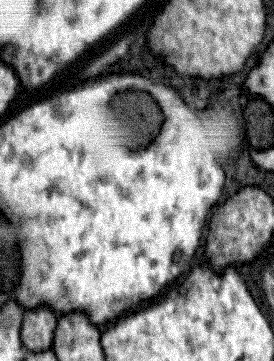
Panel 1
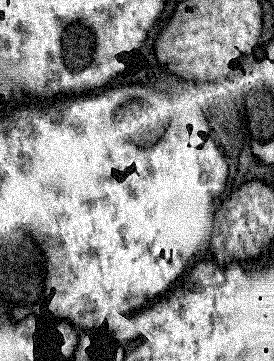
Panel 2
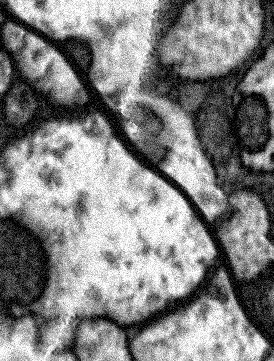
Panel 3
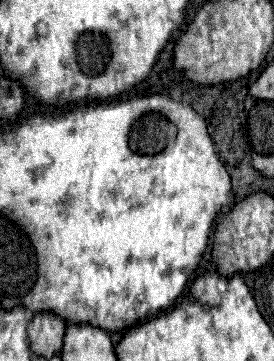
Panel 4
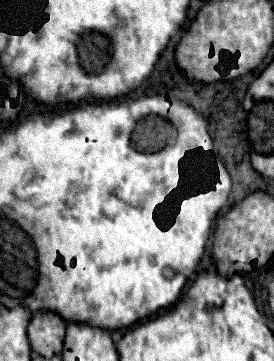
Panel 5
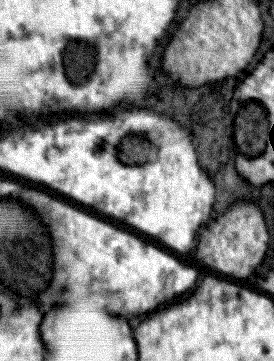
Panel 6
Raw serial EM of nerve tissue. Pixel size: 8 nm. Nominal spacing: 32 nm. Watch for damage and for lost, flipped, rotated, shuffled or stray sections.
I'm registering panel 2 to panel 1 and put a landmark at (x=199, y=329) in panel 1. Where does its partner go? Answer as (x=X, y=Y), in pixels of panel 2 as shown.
(x=204, y=324)

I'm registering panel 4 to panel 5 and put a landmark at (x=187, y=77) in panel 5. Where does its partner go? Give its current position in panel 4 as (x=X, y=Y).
(x=187, y=77)

